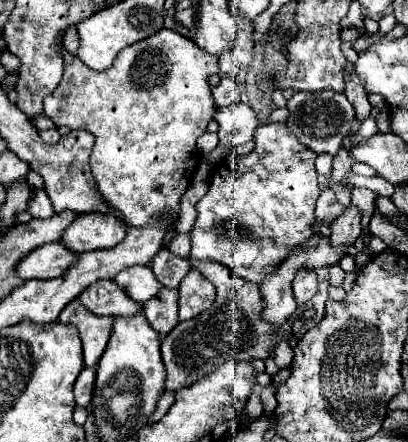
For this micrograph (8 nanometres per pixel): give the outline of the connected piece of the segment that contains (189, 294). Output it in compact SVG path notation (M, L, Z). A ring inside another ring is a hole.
M197 270L189 274L179 284L179 320L191 320L203 310L207 310L215 300L213 284L201 276Z

